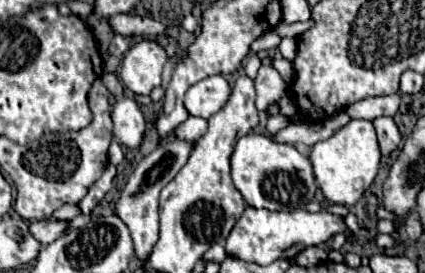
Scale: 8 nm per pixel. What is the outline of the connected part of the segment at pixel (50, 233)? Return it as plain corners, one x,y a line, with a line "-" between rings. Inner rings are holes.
43,219
43,221
31,221
29,223
29,233
41,243
41,245
49,245
53,243
57,237
61,237
67,229
65,221
57,221
57,219

